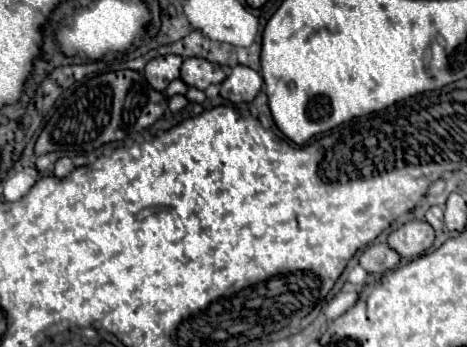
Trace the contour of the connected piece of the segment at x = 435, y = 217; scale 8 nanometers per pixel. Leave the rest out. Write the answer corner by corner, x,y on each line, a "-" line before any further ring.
432,206
432,208
426,212
424,220
436,230
436,236
438,236
438,238
444,234
444,218
442,218
442,208
440,208
440,206

